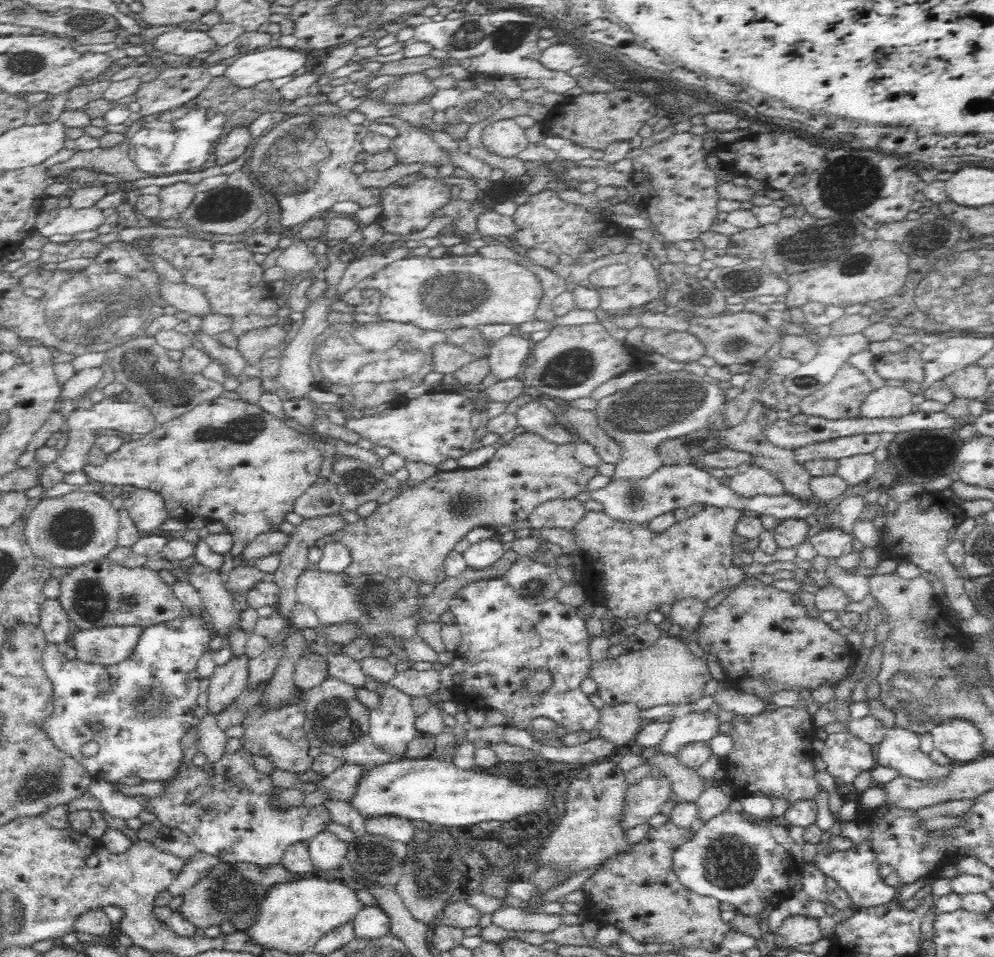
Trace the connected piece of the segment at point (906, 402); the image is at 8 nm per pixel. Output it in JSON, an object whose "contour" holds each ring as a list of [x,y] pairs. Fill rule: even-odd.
{"contour":[[[904,387],[882,388],[870,392],[860,407],[862,418],[892,418],[906,416],[912,412],[913,394]]]}

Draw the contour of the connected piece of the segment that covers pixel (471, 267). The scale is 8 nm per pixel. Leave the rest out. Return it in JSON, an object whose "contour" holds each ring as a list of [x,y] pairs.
{"contour":[[[480,254],[406,257],[364,278],[339,300],[357,308],[362,304],[362,292],[369,289],[382,294],[377,311],[380,321],[412,324],[437,331],[464,326],[476,328],[484,324],[518,327],[536,319],[536,311],[544,296],[540,278],[534,272],[512,260],[491,260]]]}

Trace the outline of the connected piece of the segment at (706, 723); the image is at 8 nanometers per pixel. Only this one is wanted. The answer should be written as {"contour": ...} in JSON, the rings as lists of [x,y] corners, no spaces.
{"contour":[[[690,712],[682,718],[669,720],[670,730],[658,750],[662,755],[676,755],[677,751],[692,742],[708,743],[719,734],[720,720],[716,715],[704,712]]]}

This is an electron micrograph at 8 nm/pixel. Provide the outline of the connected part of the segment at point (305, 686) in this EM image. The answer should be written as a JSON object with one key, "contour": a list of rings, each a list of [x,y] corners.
{"contour":[[[309,653],[302,655],[296,662],[294,683],[303,692],[322,684],[328,676],[328,664],[323,655]]]}

